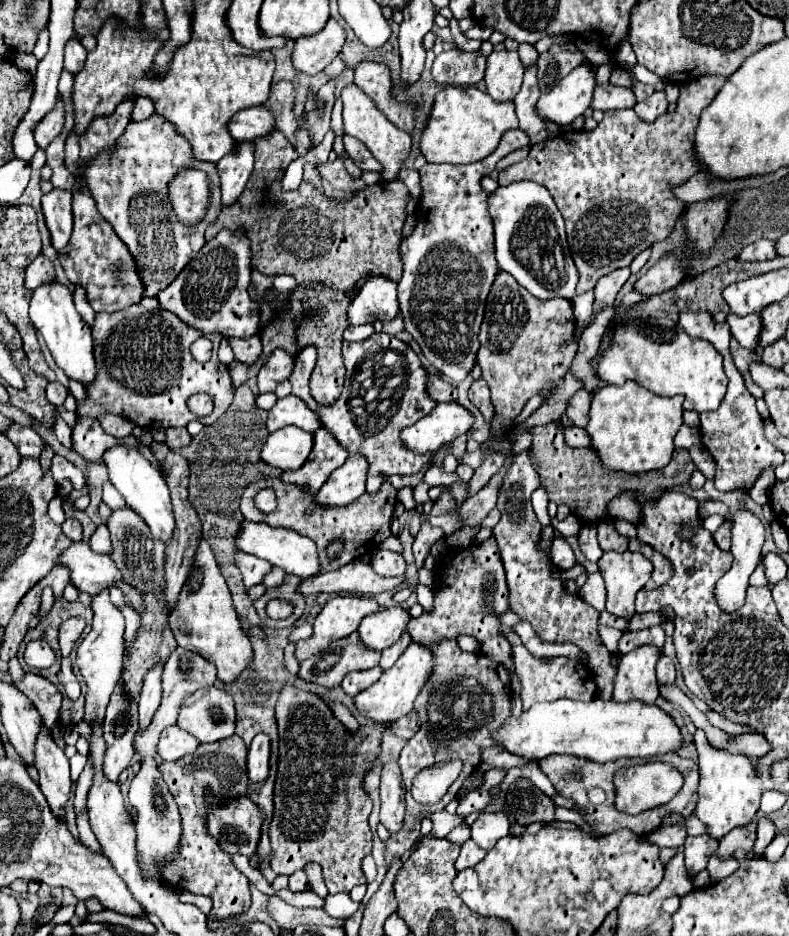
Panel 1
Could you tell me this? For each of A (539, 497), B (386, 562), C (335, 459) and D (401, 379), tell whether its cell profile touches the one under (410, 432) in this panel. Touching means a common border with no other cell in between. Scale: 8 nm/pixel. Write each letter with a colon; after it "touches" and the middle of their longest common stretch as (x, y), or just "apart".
A: apart
B: apart
C: apart
D: touches (412, 424)

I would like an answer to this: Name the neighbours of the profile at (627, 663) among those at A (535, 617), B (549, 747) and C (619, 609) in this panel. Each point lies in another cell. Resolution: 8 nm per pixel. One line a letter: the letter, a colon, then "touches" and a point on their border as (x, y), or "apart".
A: touches (613, 682)
B: touches (632, 699)
C: apart

